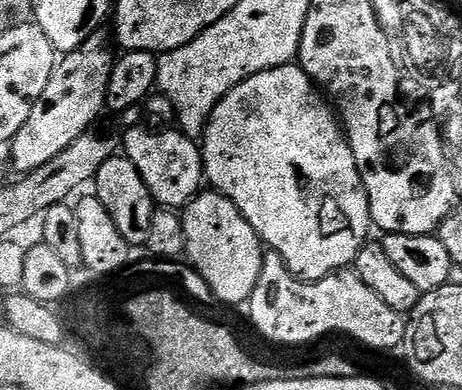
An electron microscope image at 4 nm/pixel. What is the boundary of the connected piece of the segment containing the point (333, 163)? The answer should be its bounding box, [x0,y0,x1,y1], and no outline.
[202,65,373,283]

